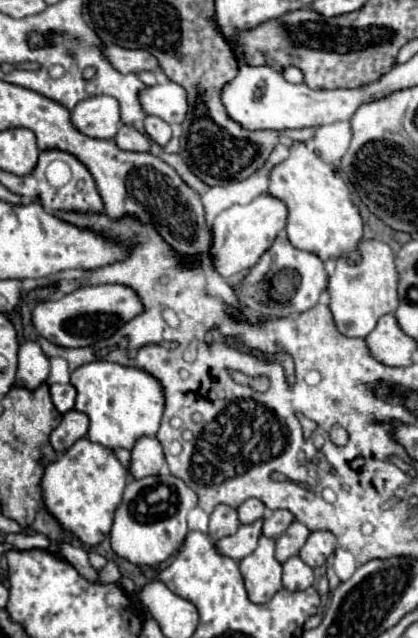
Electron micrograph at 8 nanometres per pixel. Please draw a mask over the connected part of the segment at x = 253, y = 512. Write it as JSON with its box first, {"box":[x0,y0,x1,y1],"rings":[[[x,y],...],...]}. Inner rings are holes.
{"box":[237,498,265,524],"rings":[[[249,498],[249,500],[245,500],[237,510],[239,510],[239,520],[241,520],[241,524],[249,524],[249,522],[253,522],[253,520],[263,518],[265,504],[259,502],[257,498]]]}

